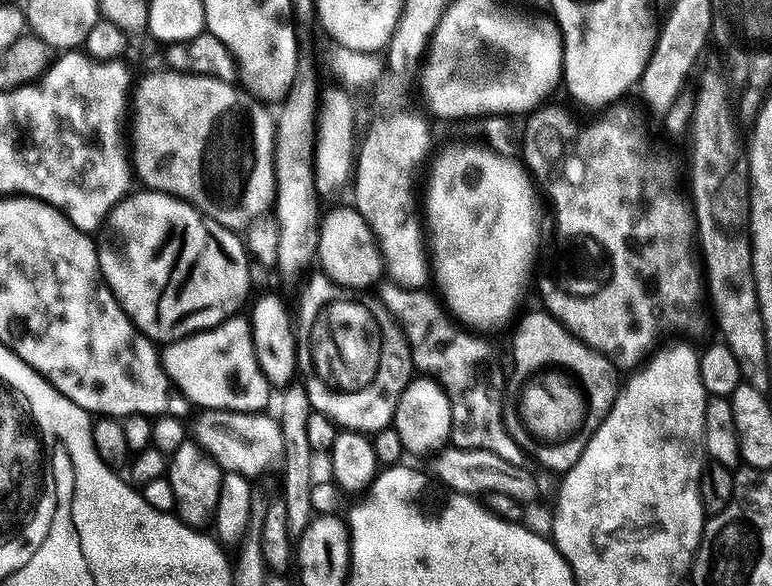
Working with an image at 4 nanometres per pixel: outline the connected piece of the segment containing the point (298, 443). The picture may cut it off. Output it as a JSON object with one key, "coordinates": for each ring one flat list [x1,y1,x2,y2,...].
{"coordinates":[[293,382,281,389,280,396,269,401,267,415,273,416,284,435,284,493,282,499,286,506,286,530,294,542,299,540,302,530,311,522,314,515,312,507,312,459,314,453,310,442,306,442,306,418,312,413,312,403,306,394,303,383]]}

